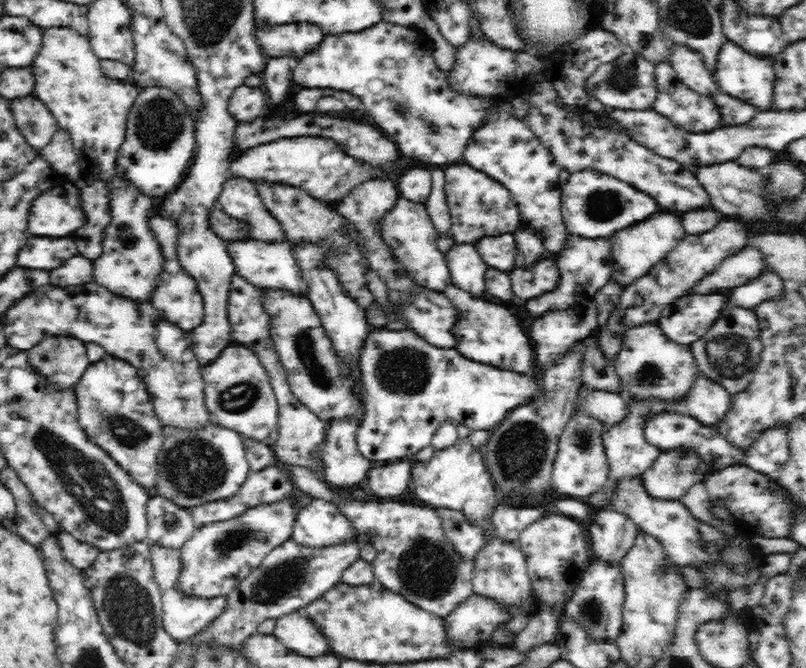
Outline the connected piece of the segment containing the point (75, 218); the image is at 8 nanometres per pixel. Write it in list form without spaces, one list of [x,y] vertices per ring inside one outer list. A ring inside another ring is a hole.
[[[66,183],[66,190],[60,196],[52,192],[38,194],[28,208],[28,232],[36,236],[68,237],[77,230],[84,222],[84,214],[80,210],[80,198],[76,192],[75,183]]]

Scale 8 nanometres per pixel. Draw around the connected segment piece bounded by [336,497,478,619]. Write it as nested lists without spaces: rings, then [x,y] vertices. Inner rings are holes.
[[[341,498],[336,503],[338,510],[352,523],[352,526],[364,532],[364,530],[377,530],[379,539],[375,542],[377,557],[375,558],[374,573],[377,581],[384,588],[404,597],[408,602],[416,605],[426,612],[440,617],[448,616],[461,602],[470,598],[475,590],[473,589],[473,577],[478,557],[466,556],[460,552],[444,528],[443,518],[440,516],[439,508],[430,506],[418,506],[400,502],[382,502],[380,498]]]

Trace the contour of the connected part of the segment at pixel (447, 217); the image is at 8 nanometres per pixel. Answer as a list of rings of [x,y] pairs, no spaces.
[[[432,170],[432,190],[425,202],[427,211],[430,213],[434,227],[438,233],[444,234],[451,229],[451,210],[449,209],[444,170]]]

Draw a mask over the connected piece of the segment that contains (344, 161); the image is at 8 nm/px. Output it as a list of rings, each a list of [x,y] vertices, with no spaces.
[[[282,137],[253,146],[228,164],[232,177],[260,185],[288,185],[324,201],[341,201],[364,180],[372,179],[368,169],[356,163],[332,140],[318,137]]]

